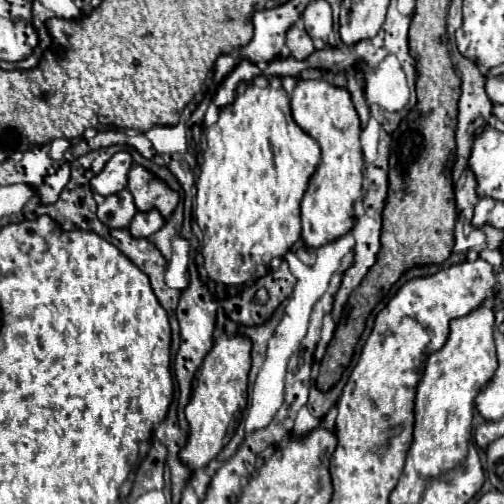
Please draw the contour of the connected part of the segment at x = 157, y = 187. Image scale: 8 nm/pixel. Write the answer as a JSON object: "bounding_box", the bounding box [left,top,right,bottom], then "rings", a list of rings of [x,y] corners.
{"bounding_box":[127,165,179,219],"rings":[[[133,165],[127,179],[127,189],[135,199],[137,211],[157,209],[161,217],[167,219],[177,207],[179,195],[173,189],[169,189],[161,179],[155,179],[145,167]]]}

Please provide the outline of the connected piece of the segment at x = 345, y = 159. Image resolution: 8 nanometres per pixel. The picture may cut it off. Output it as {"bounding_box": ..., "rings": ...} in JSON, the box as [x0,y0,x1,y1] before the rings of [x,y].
{"bounding_box":[291,79,363,249],"rings":[[[325,79],[297,81],[291,93],[291,113],[295,123],[311,135],[321,147],[321,163],[309,181],[309,189],[301,201],[301,243],[307,249],[319,249],[353,227],[353,205],[363,197],[363,153],[361,153],[361,123],[345,89],[331,87]]]}

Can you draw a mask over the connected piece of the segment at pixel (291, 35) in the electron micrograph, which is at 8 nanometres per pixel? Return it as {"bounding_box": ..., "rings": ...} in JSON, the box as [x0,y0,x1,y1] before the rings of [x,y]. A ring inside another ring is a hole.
{"bounding_box":[287,25,315,61],"rings":[[[293,25],[289,29],[289,33],[287,33],[287,47],[291,51],[291,57],[297,59],[297,61],[307,59],[315,51],[311,37],[307,35],[307,31],[301,25]]]}

